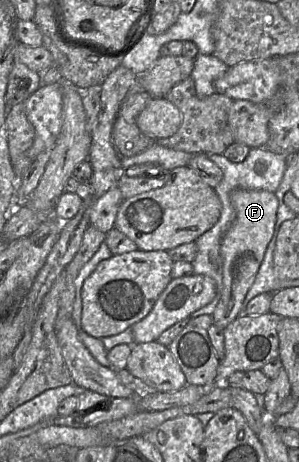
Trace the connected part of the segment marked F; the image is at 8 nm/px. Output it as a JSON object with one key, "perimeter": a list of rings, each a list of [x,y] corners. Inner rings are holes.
{"perimeter":[[[234,189],[230,194],[234,207],[234,221],[223,236],[221,257],[223,263],[223,291],[212,315],[213,324],[225,328],[243,312],[243,301],[253,285],[264,259],[277,222],[279,206],[275,192]]]}

